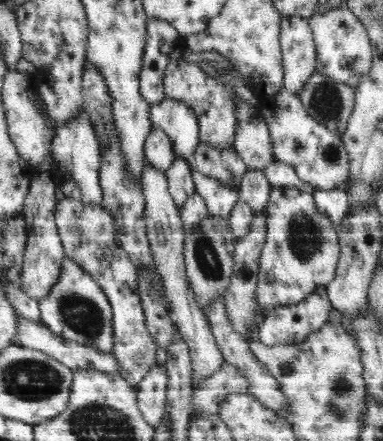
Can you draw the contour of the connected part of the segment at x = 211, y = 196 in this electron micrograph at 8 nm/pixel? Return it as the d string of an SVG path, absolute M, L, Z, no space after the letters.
M193 171L193 183L207 205L208 214L228 219L239 200L239 188L221 185L219 181L213 181L198 171Z

